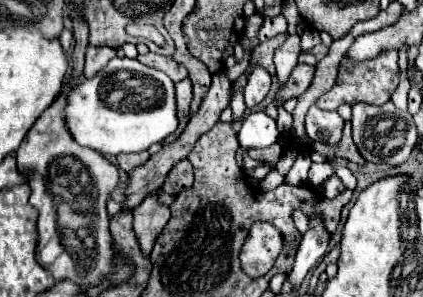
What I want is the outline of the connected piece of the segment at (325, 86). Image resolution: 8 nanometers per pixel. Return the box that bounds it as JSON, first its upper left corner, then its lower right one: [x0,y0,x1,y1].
[292,35,356,139]

